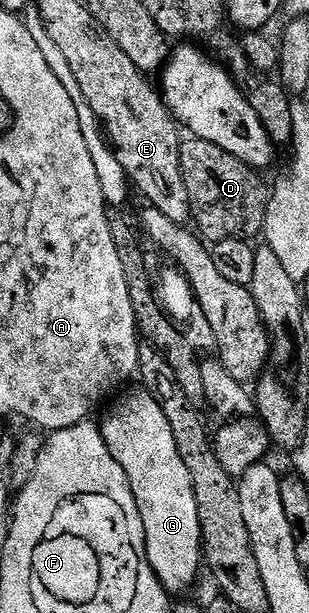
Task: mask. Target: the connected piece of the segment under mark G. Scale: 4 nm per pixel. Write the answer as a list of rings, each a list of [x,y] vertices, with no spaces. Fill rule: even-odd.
[[[144,388],[136,389],[130,394],[123,395],[106,412],[105,419],[100,419],[101,435],[111,456],[119,460],[119,468],[127,472],[127,480],[131,484],[131,492],[139,508],[139,516],[143,520],[147,560],[151,568],[159,576],[163,588],[170,596],[185,596],[188,595],[185,593],[196,584],[201,570],[203,574],[201,525],[195,488],[191,488],[191,472],[187,472],[187,464],[183,464],[183,456],[179,456],[179,448],[175,448],[175,436],[171,436],[171,424],[167,424],[167,416],[163,416],[159,400],[155,400],[155,396],[151,396]]]

